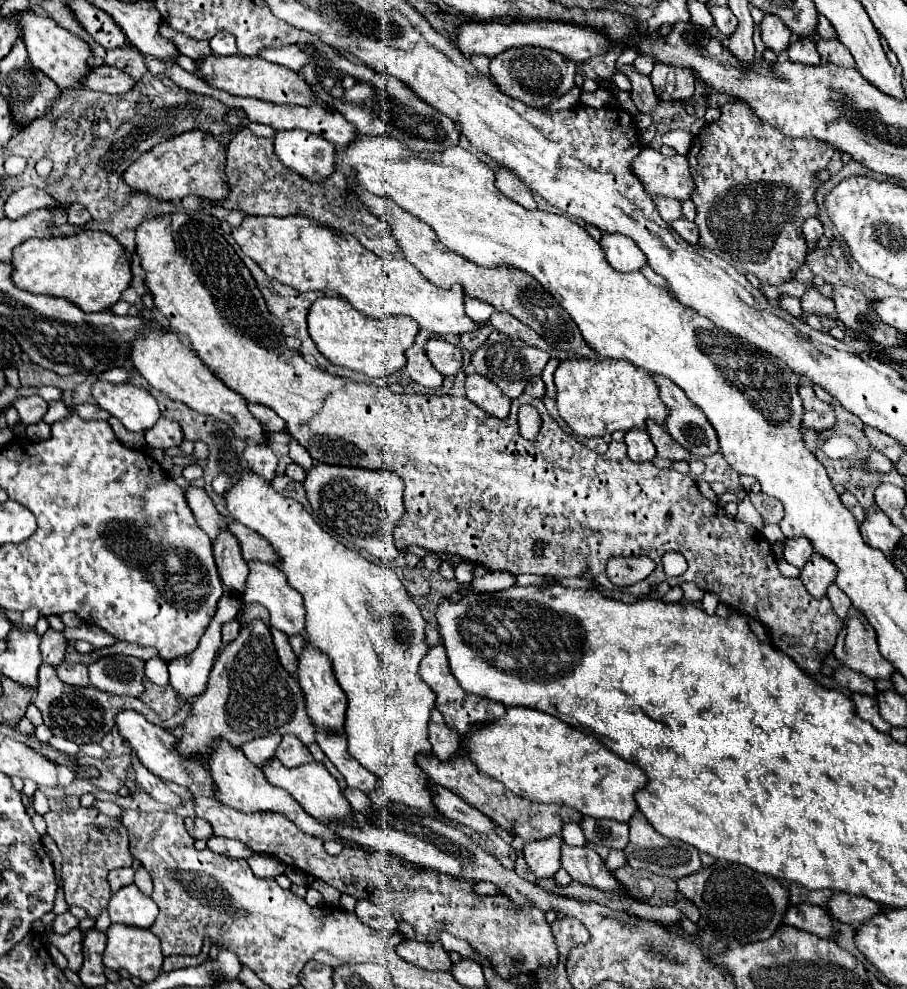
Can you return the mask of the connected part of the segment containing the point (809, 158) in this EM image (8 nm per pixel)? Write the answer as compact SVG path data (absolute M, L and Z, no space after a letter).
M734 100L720 108L720 118L706 124L698 136L694 136L688 152L690 172L696 182L692 202L696 204L696 226L700 230L700 246L710 248L722 260L730 262L740 274L754 274L768 286L782 286L794 282L798 270L804 264L808 246L802 236L802 222L818 214L814 204L814 192L820 182L814 178L816 170L828 166L834 156L834 148L816 140L788 138L778 134L776 128L754 118L746 102Z

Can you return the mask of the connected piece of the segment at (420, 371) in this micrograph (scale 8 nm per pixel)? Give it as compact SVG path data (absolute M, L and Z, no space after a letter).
M414 344L412 348L406 350L406 358L408 358L406 370L414 382L418 382L424 388L440 388L442 386L444 376L432 366L424 348Z

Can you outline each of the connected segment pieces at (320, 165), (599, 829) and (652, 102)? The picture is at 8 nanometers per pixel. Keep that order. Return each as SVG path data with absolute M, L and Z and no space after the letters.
M282 130L274 134L274 152L280 162L312 182L322 182L332 174L334 150L322 136L310 132Z
M586 816L582 820L582 830L586 836L586 842L596 846L608 846L608 848L620 848L624 850L628 846L628 824L616 822L616 820L596 820Z
M624 66L622 72L630 78L632 82L632 100L636 104L636 108L642 112L642 114L652 114L658 106L658 96L654 94L652 90L652 84L650 84L650 78L646 76L640 76L632 66Z

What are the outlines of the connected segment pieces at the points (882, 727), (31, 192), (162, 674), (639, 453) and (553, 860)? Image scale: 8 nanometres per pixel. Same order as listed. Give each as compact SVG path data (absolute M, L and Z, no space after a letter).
M854 694L852 696L852 702L854 702L854 706L856 706L856 712L858 712L858 716L862 718L862 720L866 720L866 722L870 722L876 730L880 730L880 732L890 732L890 724L886 722L886 720L882 720L882 716L878 714L878 702L874 700L874 698L870 698L870 696L862 696L862 694Z
M24 186L6 200L4 216L10 218L10 220L18 220L32 210L38 210L38 208L50 210L50 208L56 208L56 206L60 206L60 202L50 198L44 190L38 190L34 186Z
M150 658L146 660L146 668L144 668L144 674L148 680L152 682L158 682L158 684L168 684L168 668L166 668L166 662L162 658Z
M630 430L630 432L626 432L624 442L628 446L628 458L632 462L650 462L656 456L656 448L650 442L646 430Z
M548 838L542 842L524 844L524 858L536 878L552 878L560 868L562 838Z

